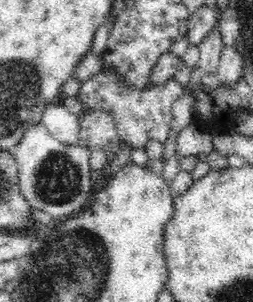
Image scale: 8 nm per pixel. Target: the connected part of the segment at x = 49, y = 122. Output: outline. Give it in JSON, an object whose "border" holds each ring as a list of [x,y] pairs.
{"border":[[[52,102],[44,107],[40,123],[46,127],[46,130],[63,144],[79,145],[79,117],[61,102]]]}

